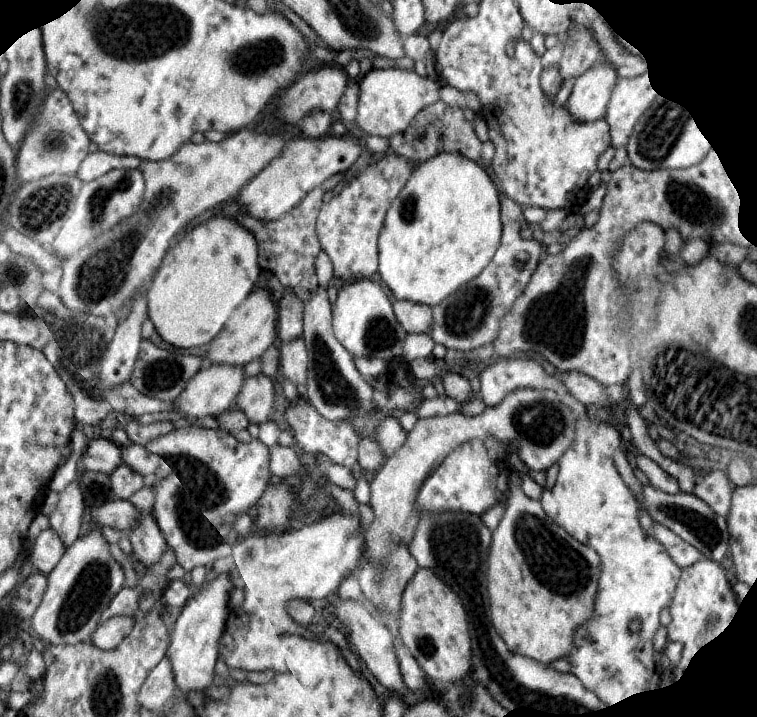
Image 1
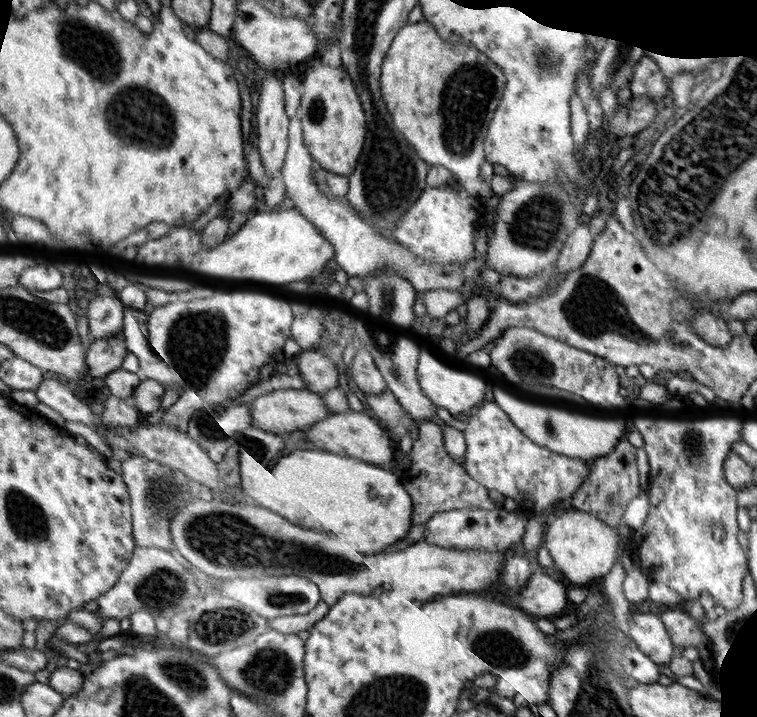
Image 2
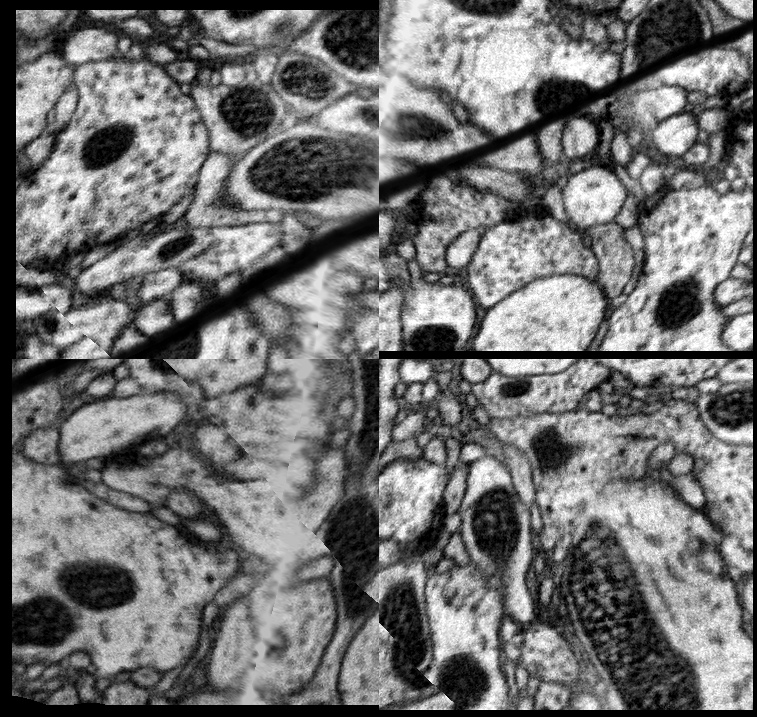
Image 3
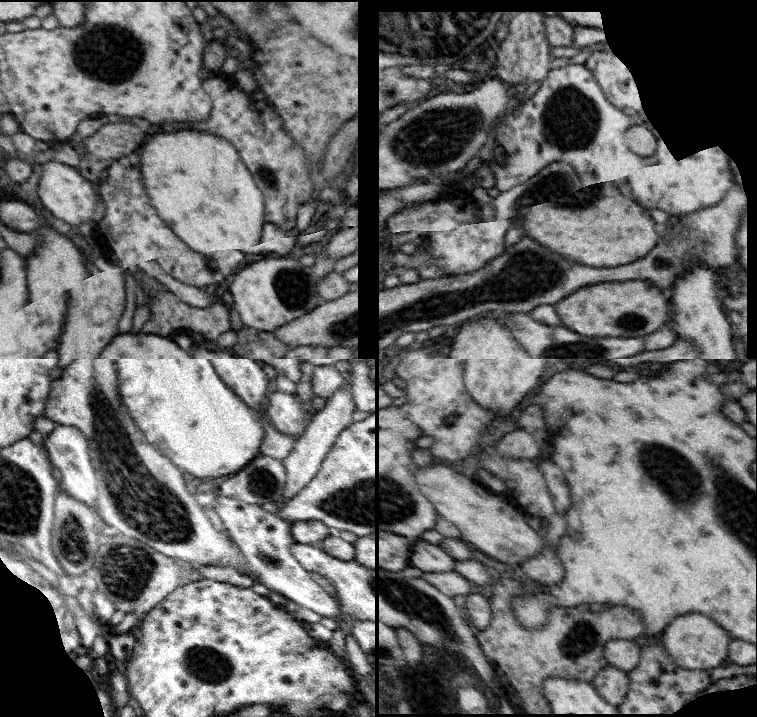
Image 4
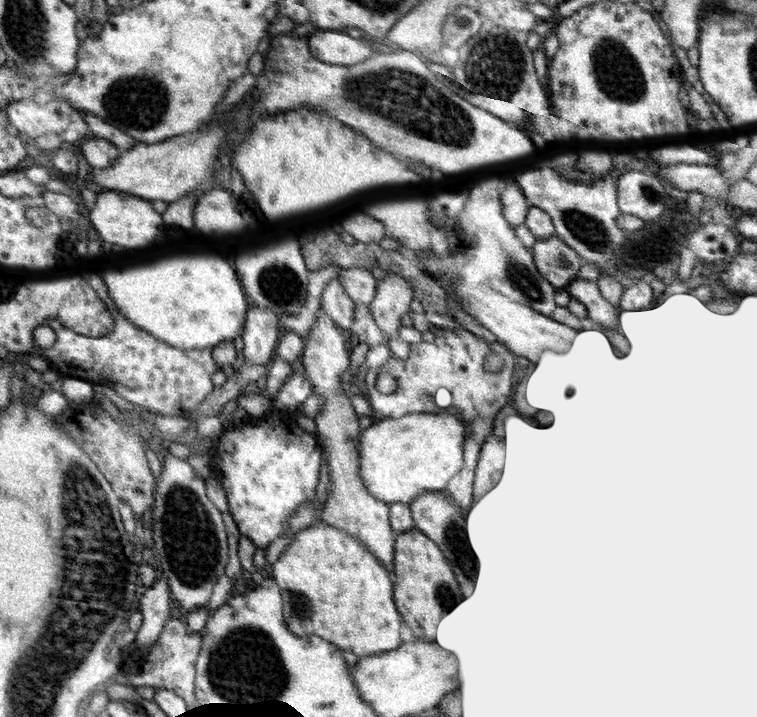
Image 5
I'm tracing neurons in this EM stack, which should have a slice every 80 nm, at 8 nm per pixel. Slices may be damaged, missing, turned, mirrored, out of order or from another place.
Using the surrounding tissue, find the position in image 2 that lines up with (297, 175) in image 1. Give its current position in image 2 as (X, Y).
(474, 528)

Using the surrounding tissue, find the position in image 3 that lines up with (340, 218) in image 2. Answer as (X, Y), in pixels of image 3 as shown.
(308, 511)

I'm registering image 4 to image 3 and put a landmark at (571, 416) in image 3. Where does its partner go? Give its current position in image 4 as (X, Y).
(271, 99)

